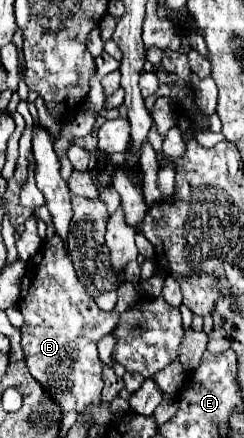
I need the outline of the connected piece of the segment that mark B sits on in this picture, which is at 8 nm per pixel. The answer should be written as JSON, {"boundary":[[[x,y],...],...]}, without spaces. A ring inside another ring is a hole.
{"boundary":[[[54,235],[50,241],[44,241],[40,251],[28,261],[22,279],[22,299],[18,303],[18,309],[24,315],[22,349],[32,377],[36,377],[36,381],[40,381],[44,389],[60,401],[64,413],[72,409],[80,413],[86,405],[96,405],[100,399],[102,361],[96,345],[104,335],[116,329],[120,313],[140,301],[140,289],[136,289],[134,283],[124,281],[120,285],[116,309],[106,313],[98,309],[96,301],[92,301],[88,293],[84,293],[84,285],[76,281],[76,271],[64,255],[68,255],[64,253],[64,243]],[[76,307],[78,321],[74,321]]]}

